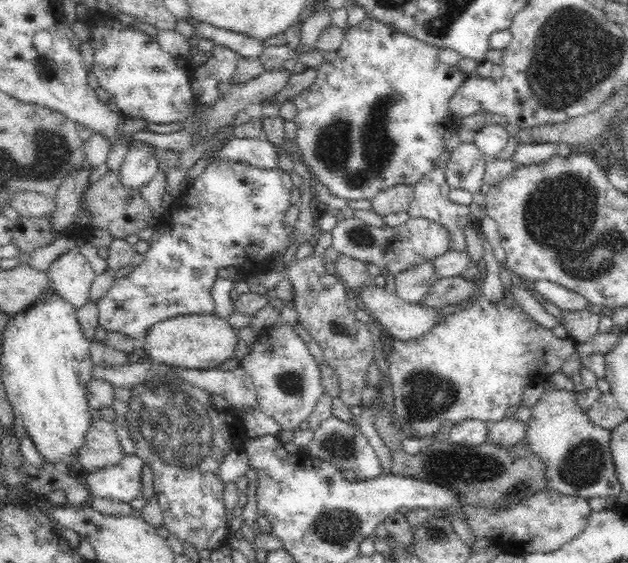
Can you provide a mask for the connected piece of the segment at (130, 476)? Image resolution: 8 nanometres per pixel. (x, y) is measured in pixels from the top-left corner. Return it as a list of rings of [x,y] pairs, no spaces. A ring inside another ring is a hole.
[[[126,454],[114,467],[90,471],[82,476],[91,496],[130,503],[142,496],[141,470],[144,460],[136,454]]]

